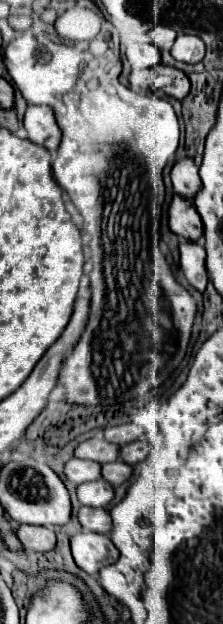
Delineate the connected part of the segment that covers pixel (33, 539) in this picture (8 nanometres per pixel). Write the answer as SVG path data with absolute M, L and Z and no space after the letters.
M20 524L16 530L18 540L24 544L24 548L34 552L48 552L56 546L56 534L50 528L44 526L28 526Z

